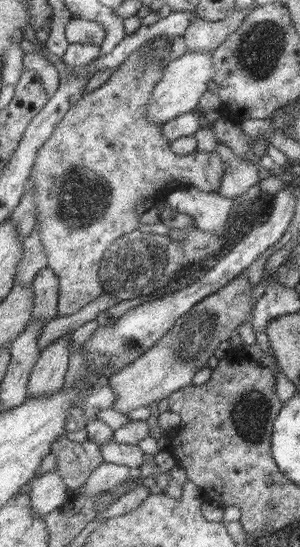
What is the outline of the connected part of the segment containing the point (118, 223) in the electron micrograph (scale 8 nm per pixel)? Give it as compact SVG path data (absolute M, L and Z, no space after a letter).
M146 42L141 47L130 53L102 85L82 94L80 100L68 109L38 150L30 168L29 182L34 187L39 243L47 259L46 266L59 280L58 317L78 311L102 293L97 272L104 251L112 241L137 230L140 217L164 200L168 192L178 186L194 186L204 192L217 192L220 187L224 164L218 153L194 151L176 155L170 151L170 141L162 135L162 125L146 121L146 102L169 60L152 59L152 49Z

